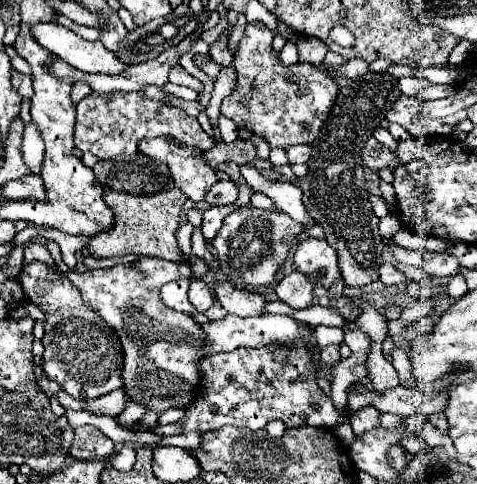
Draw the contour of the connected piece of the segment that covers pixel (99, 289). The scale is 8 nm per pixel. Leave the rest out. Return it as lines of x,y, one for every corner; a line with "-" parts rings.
44,245
26,247
24,265
28,265
28,261
44,261
50,269
64,273
64,277
80,289
84,303
118,333
124,351
122,381
128,401
140,403
146,411
154,411
156,415
162,415
168,409
188,409
188,405
192,405
192,393
196,393
196,385
200,385
200,369
196,369
196,361
208,357
208,353
200,353
204,333
200,333
200,323
194,317
168,309
164,301
160,301
160,287
164,283
192,275
188,263
172,263
160,257
140,255
132,263
74,273
60,271

